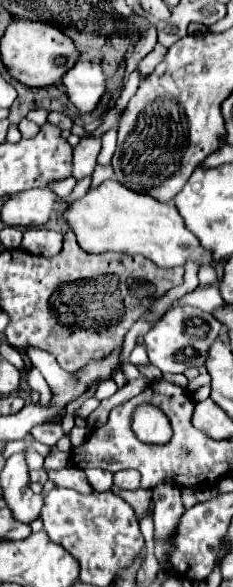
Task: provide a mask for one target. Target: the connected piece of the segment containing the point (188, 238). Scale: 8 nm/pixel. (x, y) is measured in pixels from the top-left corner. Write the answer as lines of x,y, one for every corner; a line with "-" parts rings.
114,179
88,189
84,197
72,201
68,209
64,209
62,217
64,223
74,231
78,245
88,253
138,253
160,267
184,265
186,259
192,259
200,265
212,265
212,259
202,251
196,235
184,227
174,205
164,205
150,195
134,193

